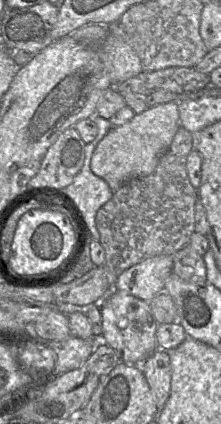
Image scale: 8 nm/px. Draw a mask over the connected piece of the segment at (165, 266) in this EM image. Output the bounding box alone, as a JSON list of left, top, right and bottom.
[113,255,173,302]

